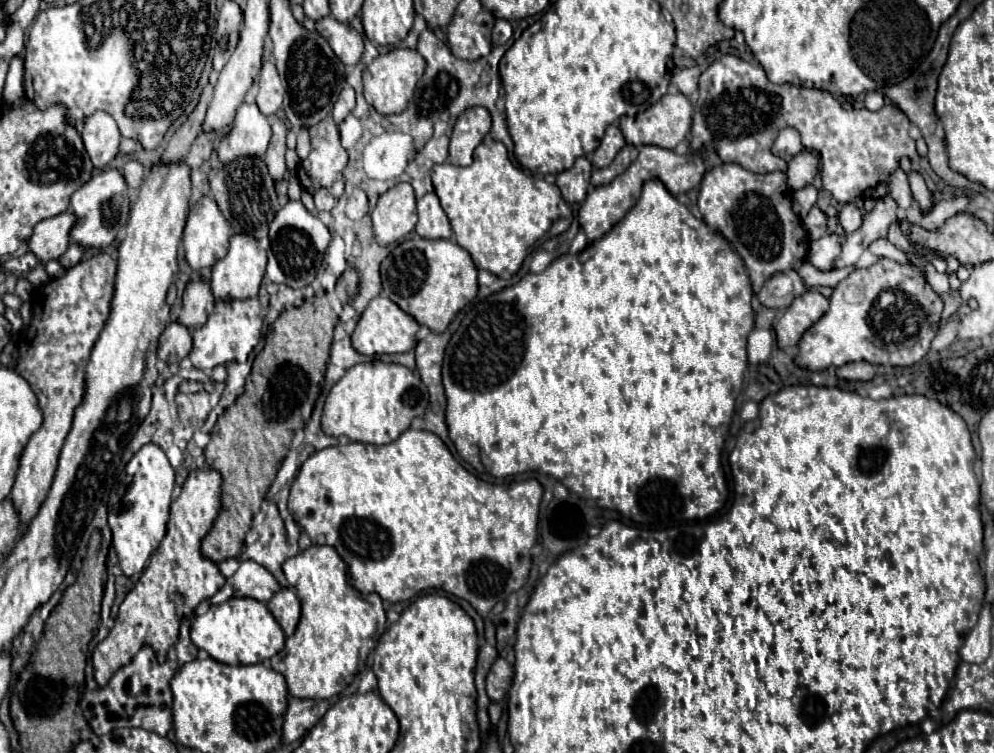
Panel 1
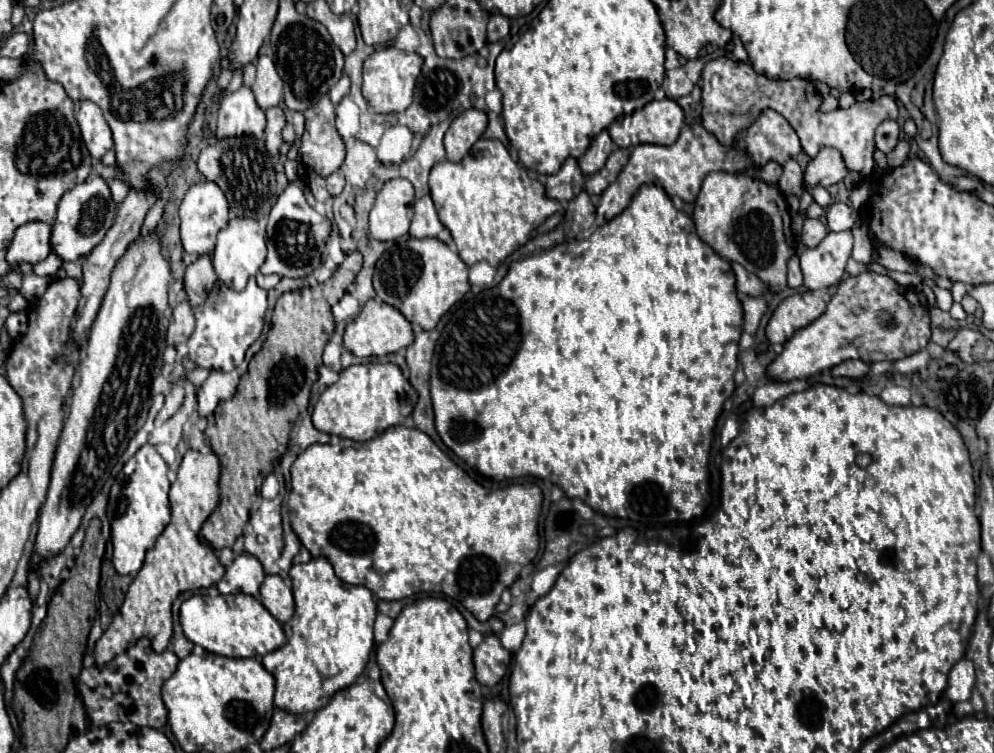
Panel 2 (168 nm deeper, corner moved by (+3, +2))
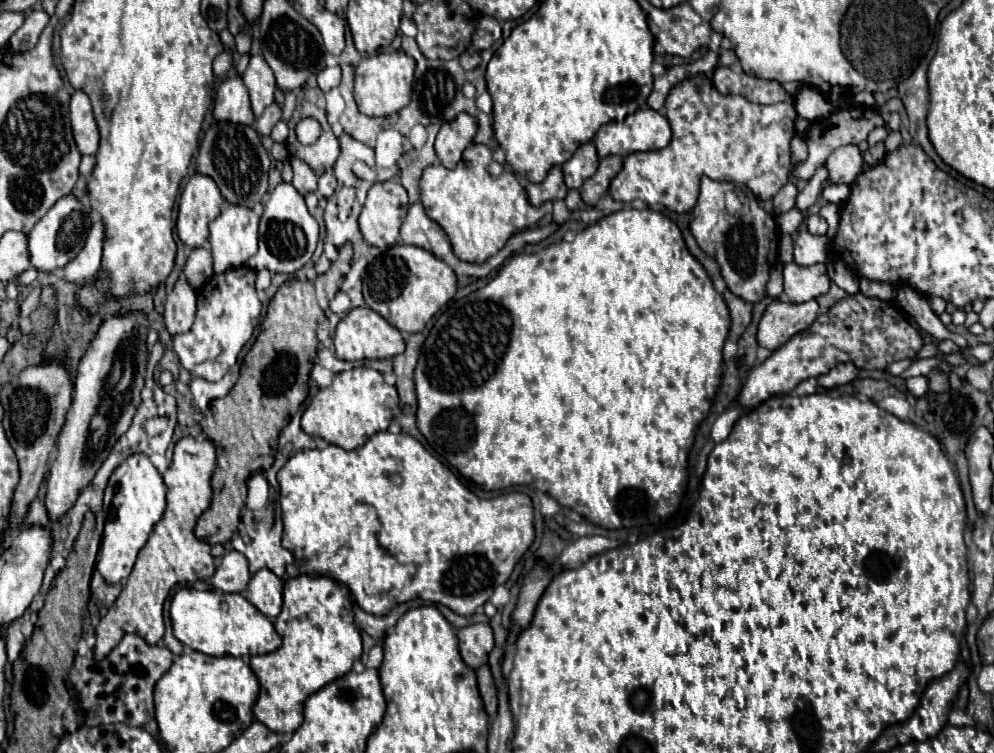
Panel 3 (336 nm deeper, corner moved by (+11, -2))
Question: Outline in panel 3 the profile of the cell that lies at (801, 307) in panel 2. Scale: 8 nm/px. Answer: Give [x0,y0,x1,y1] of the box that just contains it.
[758,299,820,351]

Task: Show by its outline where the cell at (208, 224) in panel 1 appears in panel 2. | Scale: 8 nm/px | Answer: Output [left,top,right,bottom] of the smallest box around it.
[180,181,228,255]

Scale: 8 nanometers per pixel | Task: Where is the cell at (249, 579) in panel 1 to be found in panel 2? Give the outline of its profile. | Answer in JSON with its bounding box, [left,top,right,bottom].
[216,553,266,595]

